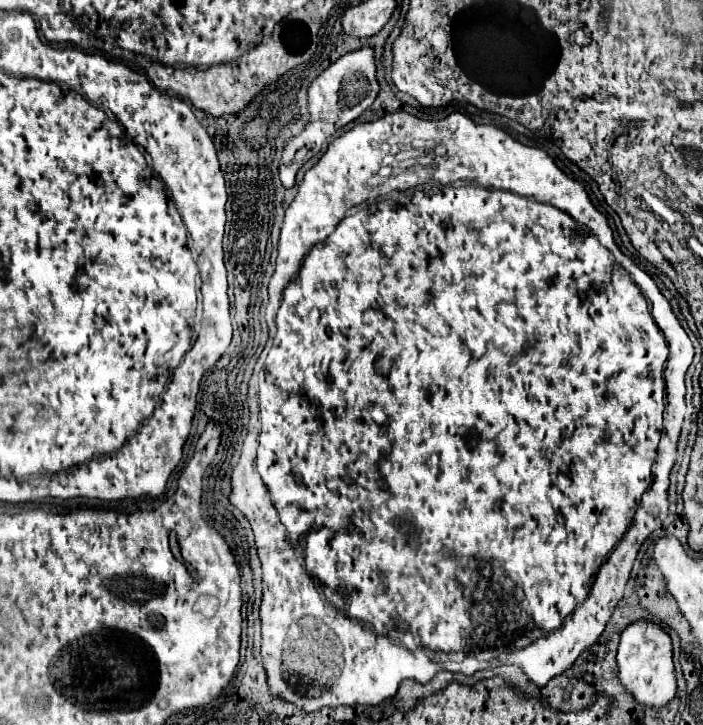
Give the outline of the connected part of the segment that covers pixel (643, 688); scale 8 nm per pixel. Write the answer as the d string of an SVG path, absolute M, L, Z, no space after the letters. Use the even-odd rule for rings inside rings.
M650 620L632 622L620 636L618 666L620 666L620 682L626 686L626 690L634 694L634 698L640 704L660 708L660 706L666 706L676 696L672 640L662 626Z

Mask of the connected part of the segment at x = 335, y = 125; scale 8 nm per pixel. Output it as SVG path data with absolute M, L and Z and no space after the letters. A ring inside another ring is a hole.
M362 46L354 52L348 52L340 56L336 62L332 62L308 88L308 98L310 98L310 122L306 124L304 132L300 132L296 138L292 138L282 154L282 164L280 164L280 180L286 188L294 186L296 182L296 172L302 166L298 162L298 152L308 144L308 158L320 152L322 144L340 128L344 128L348 122L356 120L364 110L372 106L380 92L378 80L376 80L376 60L374 60L374 50L370 46Z

